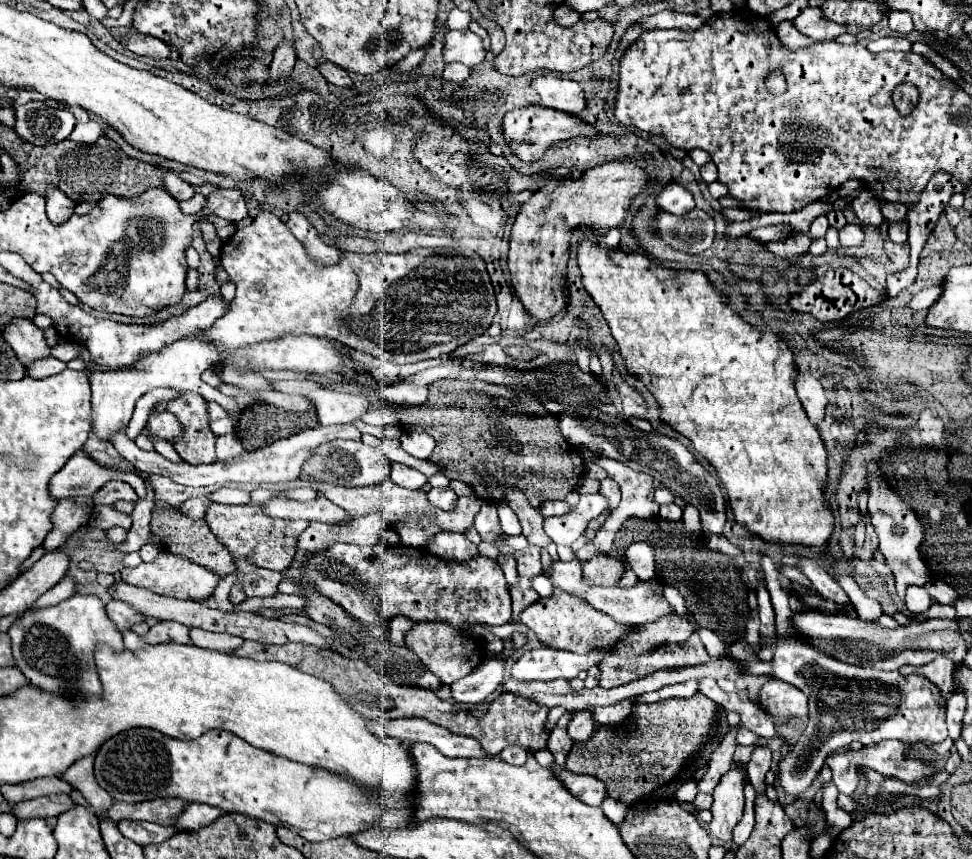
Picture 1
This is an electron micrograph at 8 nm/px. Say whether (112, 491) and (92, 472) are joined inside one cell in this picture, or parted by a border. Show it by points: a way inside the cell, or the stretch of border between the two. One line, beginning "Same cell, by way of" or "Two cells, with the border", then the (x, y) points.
Two cells, with the border (92, 498), (108, 481), (122, 480), (134, 488), (139, 499)

